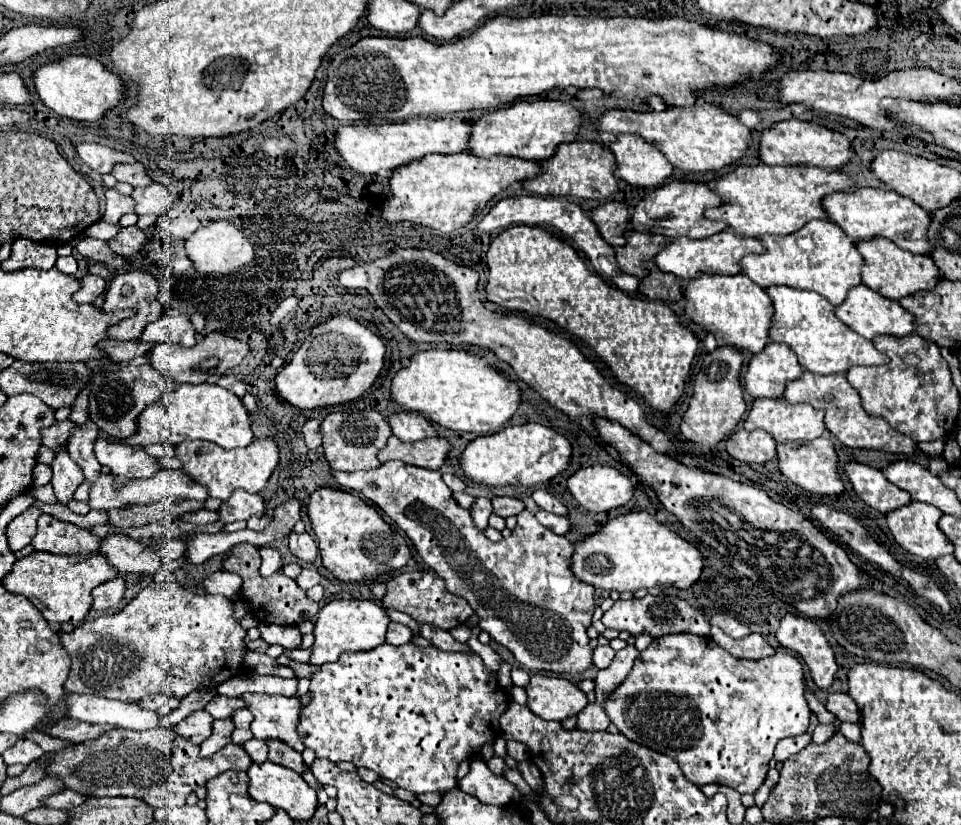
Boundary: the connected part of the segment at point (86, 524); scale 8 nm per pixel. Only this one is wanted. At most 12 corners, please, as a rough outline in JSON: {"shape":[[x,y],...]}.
{"shape":[[91,510],[85,516],[73,514],[73,524],[81,528],[109,526],[107,512]]}

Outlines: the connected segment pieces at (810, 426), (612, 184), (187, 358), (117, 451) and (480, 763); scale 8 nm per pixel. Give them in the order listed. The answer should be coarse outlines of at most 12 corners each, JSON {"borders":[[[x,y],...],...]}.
{"borders":[[[757,398],[745,430],[765,430],[775,442],[815,440],[825,410]],[[597,142],[561,144],[529,192],[613,196],[617,160]],[[211,332],[191,348],[157,344],[151,366],[175,384],[223,376],[247,342]],[[95,440],[99,464],[117,488],[161,470],[157,458],[125,444]],[[476,757],[459,788],[483,804],[519,802],[521,792]]]}

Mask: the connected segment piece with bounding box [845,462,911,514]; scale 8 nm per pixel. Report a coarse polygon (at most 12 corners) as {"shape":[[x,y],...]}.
{"shape":[[845,466],[857,496],[881,514],[911,504],[911,496],[877,468]]}

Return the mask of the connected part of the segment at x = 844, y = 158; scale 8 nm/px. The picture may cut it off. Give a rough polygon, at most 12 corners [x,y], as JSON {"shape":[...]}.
{"shape":[[787,120],[761,136],[767,166],[843,168],[847,136]]}

